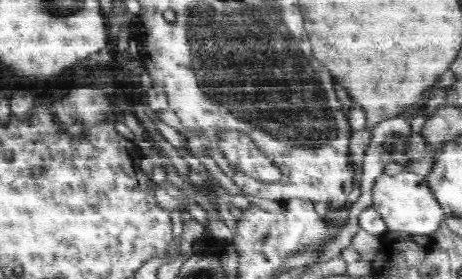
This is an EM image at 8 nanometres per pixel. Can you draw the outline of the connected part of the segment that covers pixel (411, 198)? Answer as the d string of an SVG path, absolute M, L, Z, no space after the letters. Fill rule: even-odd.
M404 170L394 176L382 173L372 187L372 205L389 230L412 234L430 234L437 231L446 215L441 204L433 197L426 177Z

